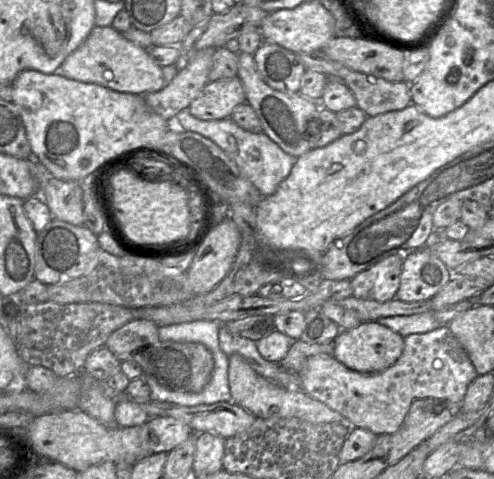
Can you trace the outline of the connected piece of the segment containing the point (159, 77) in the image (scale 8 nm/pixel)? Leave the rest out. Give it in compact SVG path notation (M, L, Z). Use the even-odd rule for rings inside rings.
M95 25L86 40L64 60L54 74L137 95L160 91L166 85L162 67L155 62L148 49L129 41L112 26Z

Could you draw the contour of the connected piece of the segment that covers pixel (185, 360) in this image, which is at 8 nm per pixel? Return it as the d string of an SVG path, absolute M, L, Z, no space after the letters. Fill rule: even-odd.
M135 319L115 330L108 337L105 346L122 361L137 363L143 377L153 378L168 391L199 393L209 383L214 369L214 359L210 350L201 343L162 341L159 327L146 319Z

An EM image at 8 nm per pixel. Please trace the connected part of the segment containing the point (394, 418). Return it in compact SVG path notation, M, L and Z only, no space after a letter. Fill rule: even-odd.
M447 325L426 333L405 336L404 349L399 359L379 373L360 373L348 368L333 355L317 354L307 360L298 374L301 390L307 395L340 413L352 428L367 429L376 435L397 432L415 400L435 397L461 403L469 384L478 376L466 350Z

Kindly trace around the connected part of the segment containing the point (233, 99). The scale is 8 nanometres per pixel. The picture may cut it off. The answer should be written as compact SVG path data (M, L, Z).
M237 77L208 82L188 107L200 120L231 118L234 109L246 102L246 95Z

